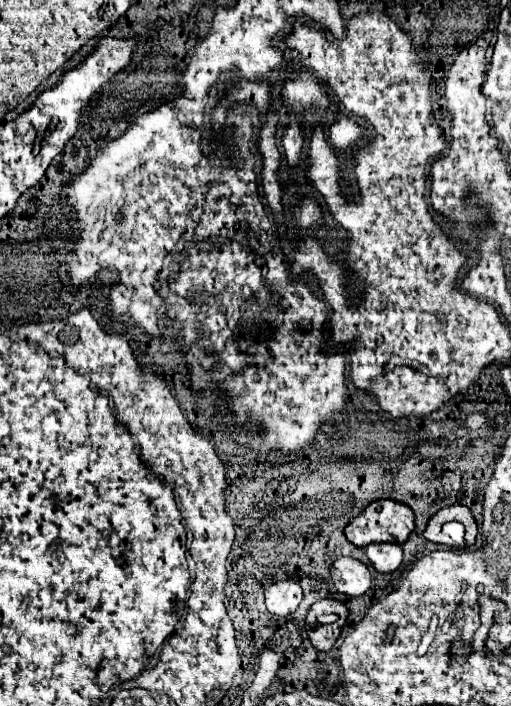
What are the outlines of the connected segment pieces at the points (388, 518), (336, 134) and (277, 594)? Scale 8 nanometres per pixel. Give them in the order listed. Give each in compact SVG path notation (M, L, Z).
M374 500L344 528L344 534L354 546L362 548L372 542L404 544L412 530L414 514L406 504L394 500Z
M338 114L338 120L328 128L328 136L330 136L330 144L334 148L350 148L358 138L362 138L366 130L358 124L354 124L352 120L348 120L346 116Z
M294 580L274 582L266 588L266 608L276 616L292 614L302 600L302 588Z

